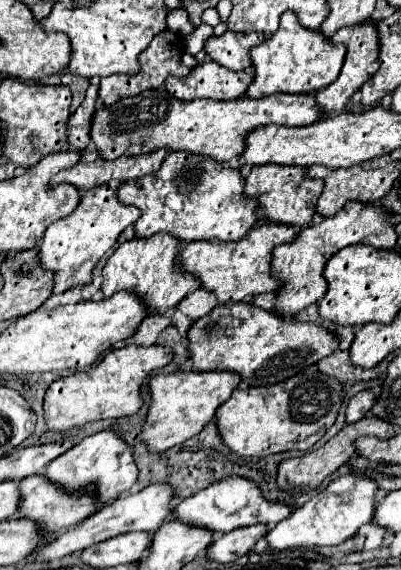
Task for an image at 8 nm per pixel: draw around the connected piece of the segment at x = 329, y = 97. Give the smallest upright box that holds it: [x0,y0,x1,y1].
[315,19,379,115]

